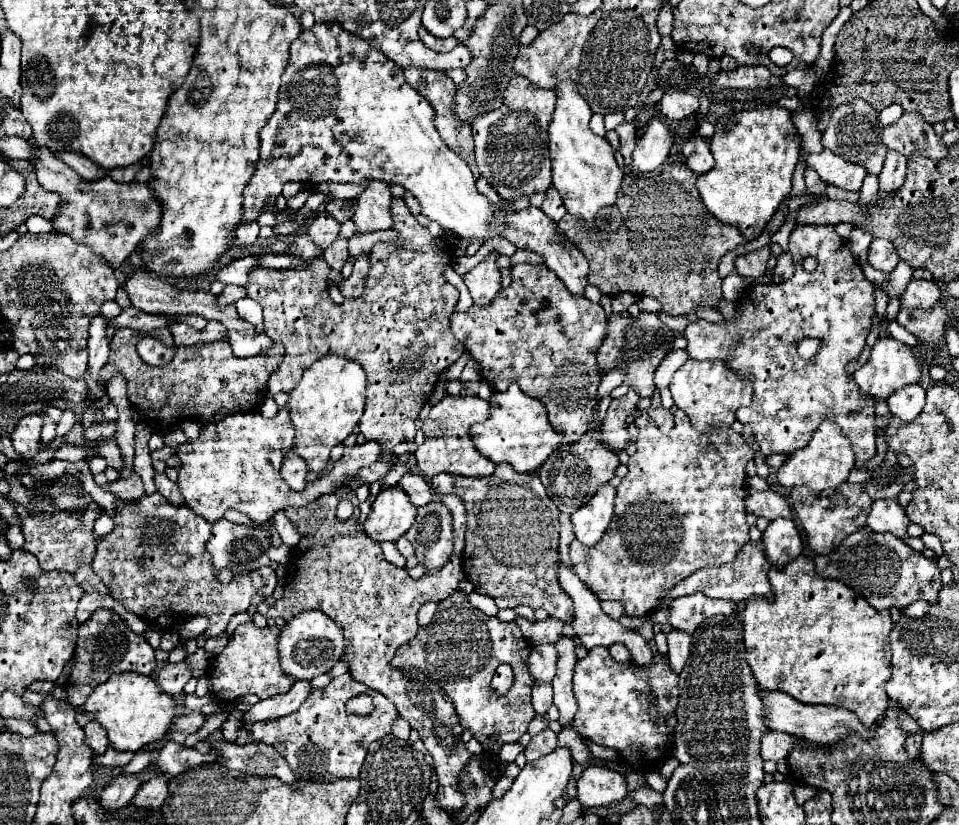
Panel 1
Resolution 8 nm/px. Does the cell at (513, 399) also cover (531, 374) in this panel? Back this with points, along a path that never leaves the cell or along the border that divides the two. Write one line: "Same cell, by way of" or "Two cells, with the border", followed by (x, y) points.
Two cells, with the border (494, 392), (508, 391), (509, 385), (515, 382), (525, 395), (538, 399), (538, 402), (544, 405), (544, 410), (547, 410), (547, 417), (549, 418)

